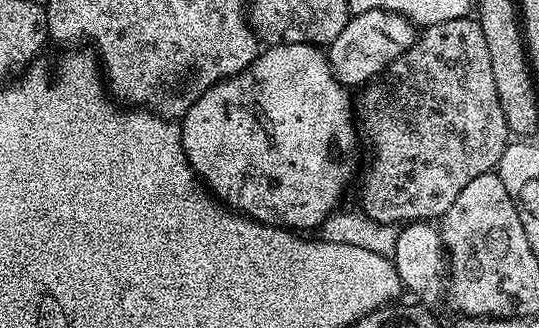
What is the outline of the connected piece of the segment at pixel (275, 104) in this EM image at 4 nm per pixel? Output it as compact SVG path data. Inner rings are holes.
M273 43L266 49L269 49L266 53L265 50L258 52L257 58L242 73L235 73L232 77L227 77L212 85L185 112L185 116L180 118L183 151L187 155L191 167L197 172L197 176L201 178L209 192L233 212L264 225L275 225L278 229L313 231L320 227L338 208L337 200L340 199L341 192L348 187L349 180L353 177L353 152L356 151L357 145L359 149L359 129L355 124L355 105L354 102L353 105L349 102L350 90L337 81L324 48L303 43L291 43L290 45Z

